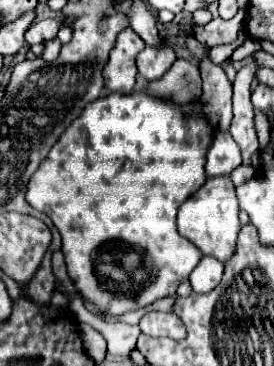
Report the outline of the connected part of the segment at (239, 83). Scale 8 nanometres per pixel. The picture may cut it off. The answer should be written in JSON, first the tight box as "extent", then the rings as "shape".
{"extent":[230,62,258,166],"shape":[[[256,62],[244,66],[234,80],[234,118],[230,126],[230,134],[242,150],[242,166],[250,166],[250,156],[258,150],[258,136],[254,128],[254,106],[250,102],[250,86],[254,82]]]}

